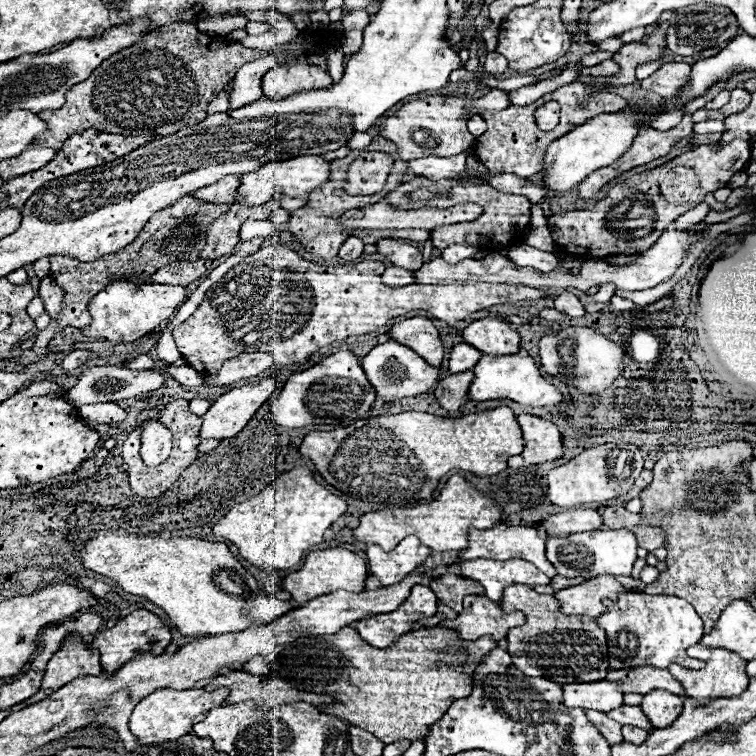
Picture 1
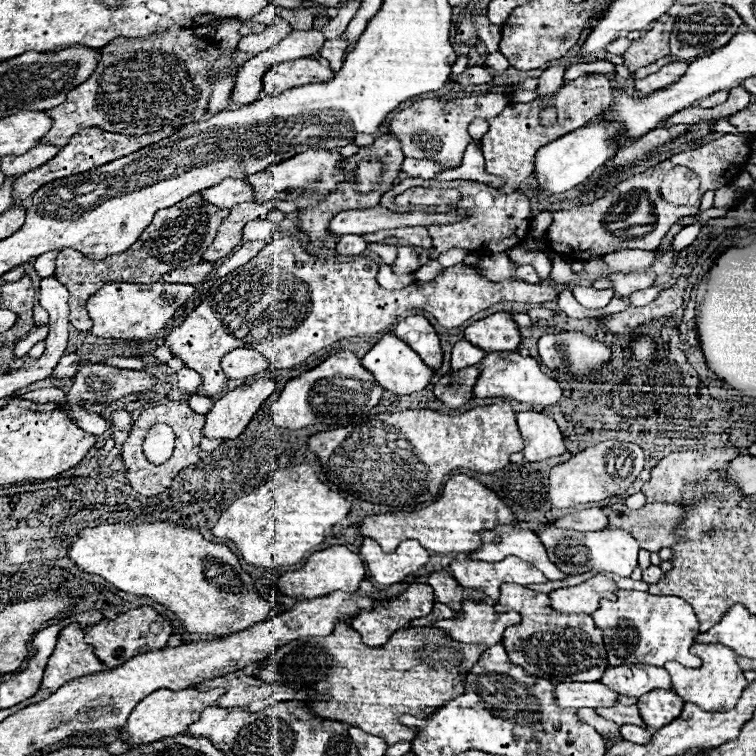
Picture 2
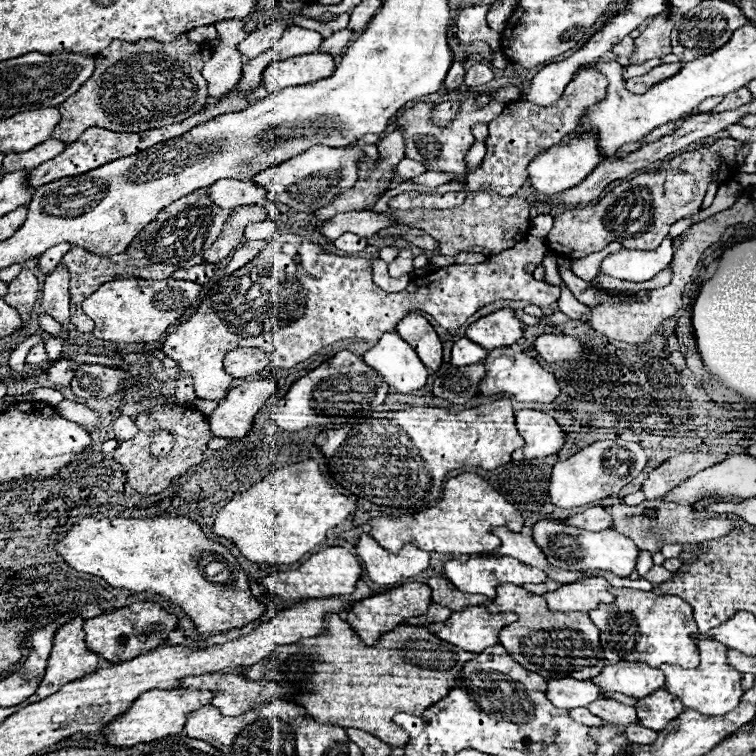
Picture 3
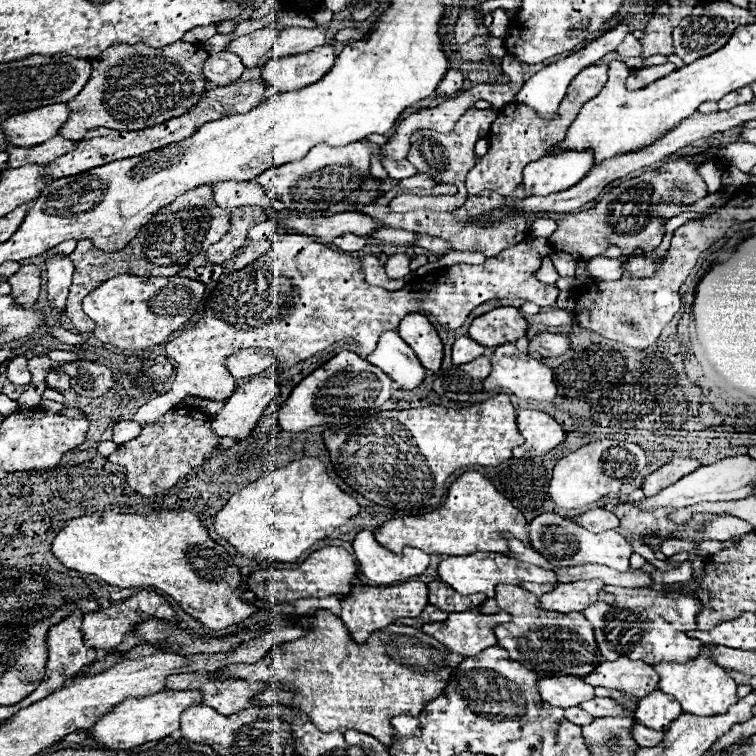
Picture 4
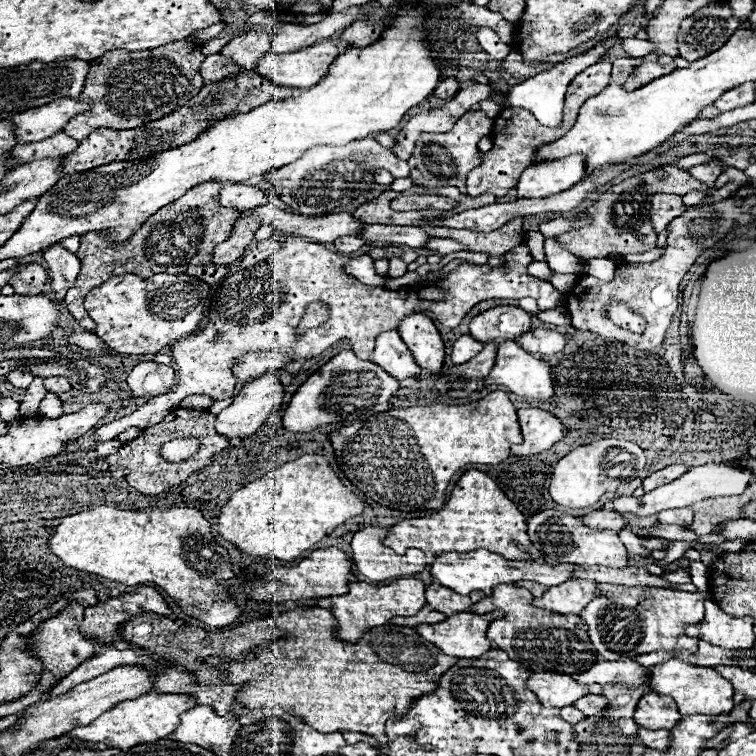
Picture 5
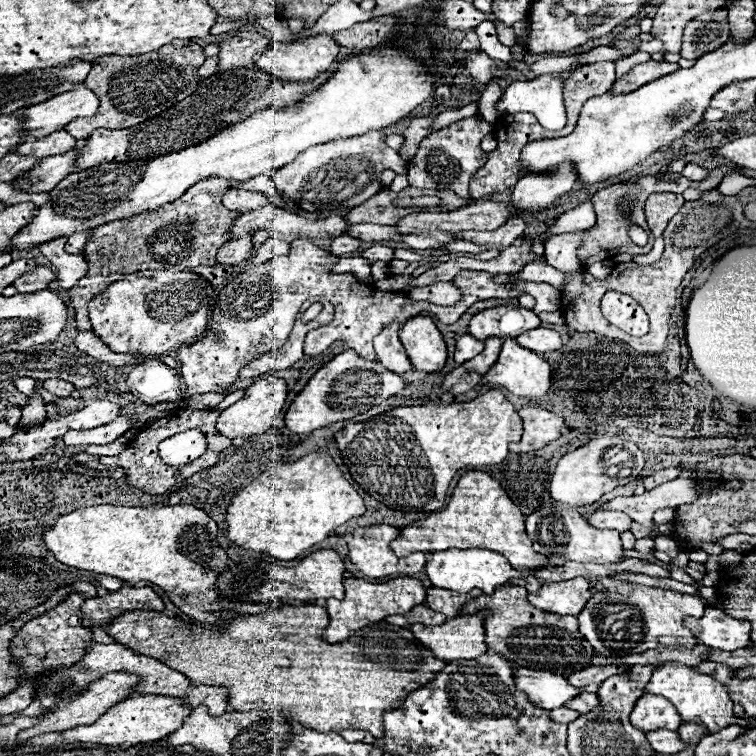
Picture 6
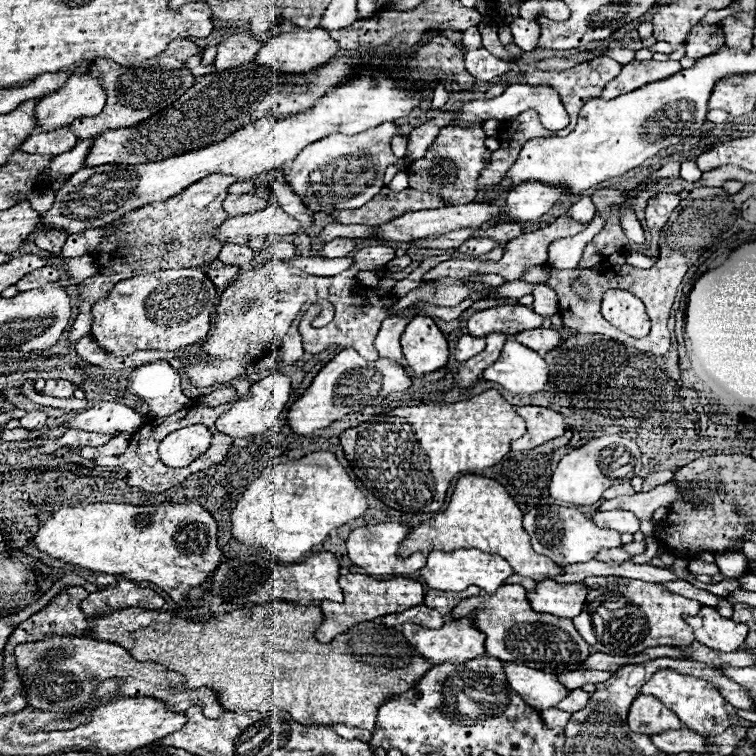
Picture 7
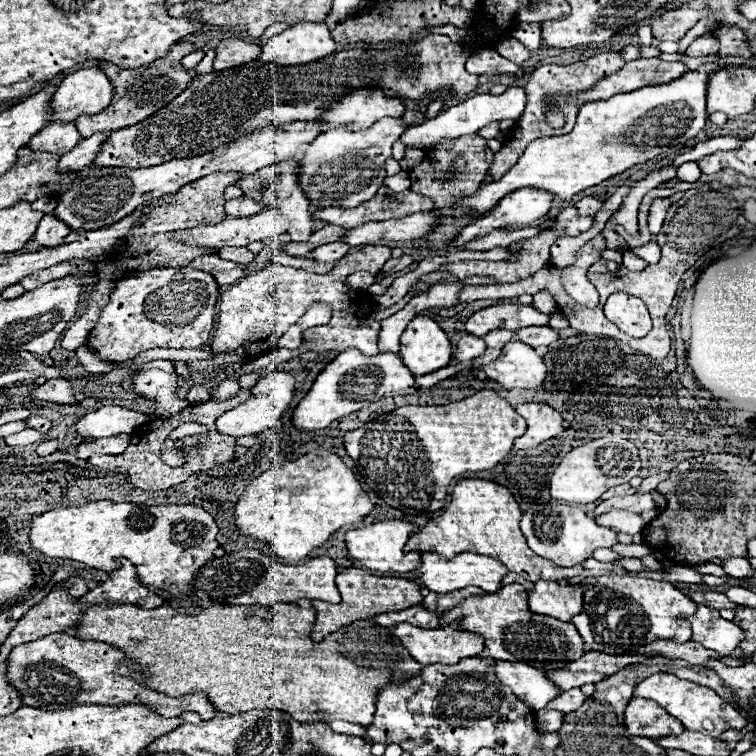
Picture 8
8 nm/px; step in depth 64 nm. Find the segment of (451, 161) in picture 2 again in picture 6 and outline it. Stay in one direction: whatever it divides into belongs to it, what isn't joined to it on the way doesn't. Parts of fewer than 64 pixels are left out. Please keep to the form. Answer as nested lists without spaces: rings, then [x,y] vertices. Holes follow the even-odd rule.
[[[474,114],[470,118],[462,118],[454,124],[450,124],[444,130],[438,130],[430,136],[426,136],[420,142],[418,154],[410,160],[410,186],[416,188],[434,188],[434,190],[454,190],[462,198],[470,198],[468,194],[468,182],[472,174],[484,166],[486,152],[480,148],[480,140],[490,134],[492,124],[480,118],[480,114]]]

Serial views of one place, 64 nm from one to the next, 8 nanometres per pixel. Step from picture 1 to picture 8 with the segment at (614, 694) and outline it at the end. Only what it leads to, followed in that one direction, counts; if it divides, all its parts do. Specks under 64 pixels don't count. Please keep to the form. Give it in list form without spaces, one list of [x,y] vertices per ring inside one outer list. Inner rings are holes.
[[[496,662],[496,676],[534,710],[546,708],[550,700],[562,694],[562,690],[556,688],[542,670],[524,662]]]

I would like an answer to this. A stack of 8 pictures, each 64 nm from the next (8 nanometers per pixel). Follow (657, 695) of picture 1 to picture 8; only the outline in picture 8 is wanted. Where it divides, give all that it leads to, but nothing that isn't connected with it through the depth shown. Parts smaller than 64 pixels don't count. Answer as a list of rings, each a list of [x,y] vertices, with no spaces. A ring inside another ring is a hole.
[[[632,698],[628,702],[624,722],[632,736],[646,736],[652,740],[684,732],[684,726],[680,726],[676,718],[672,718],[664,708],[646,698]]]

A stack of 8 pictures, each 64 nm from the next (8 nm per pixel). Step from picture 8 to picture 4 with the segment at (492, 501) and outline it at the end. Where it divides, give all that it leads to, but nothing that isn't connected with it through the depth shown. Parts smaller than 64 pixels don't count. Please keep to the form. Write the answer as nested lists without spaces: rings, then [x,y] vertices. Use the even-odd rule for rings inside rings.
[[[464,472],[450,484],[444,502],[436,510],[422,516],[388,520],[374,530],[374,536],[384,548],[392,550],[394,554],[402,554],[404,546],[420,548],[426,554],[446,554],[446,556],[464,556],[474,552],[508,554],[506,540],[500,536],[500,532],[506,530],[526,542],[528,540],[524,532],[526,524],[528,522],[522,516],[522,512],[516,510],[512,502],[504,498],[482,474]]]

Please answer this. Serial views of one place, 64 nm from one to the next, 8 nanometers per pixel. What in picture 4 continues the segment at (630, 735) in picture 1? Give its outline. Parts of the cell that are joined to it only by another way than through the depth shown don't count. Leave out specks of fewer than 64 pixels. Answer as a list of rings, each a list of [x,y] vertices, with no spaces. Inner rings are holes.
[[[634,724],[632,726],[632,738],[638,742],[638,746],[658,746],[658,742],[662,742],[662,732],[656,734],[656,730],[648,730],[646,726]]]

